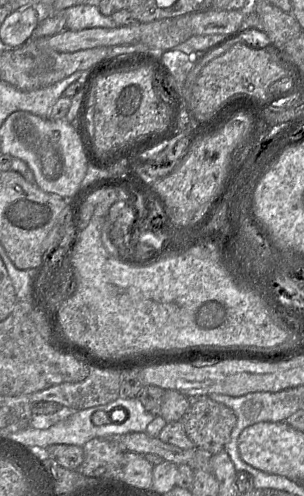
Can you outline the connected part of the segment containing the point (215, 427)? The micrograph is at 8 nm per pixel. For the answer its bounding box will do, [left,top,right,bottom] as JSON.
[180,396,237,455]

